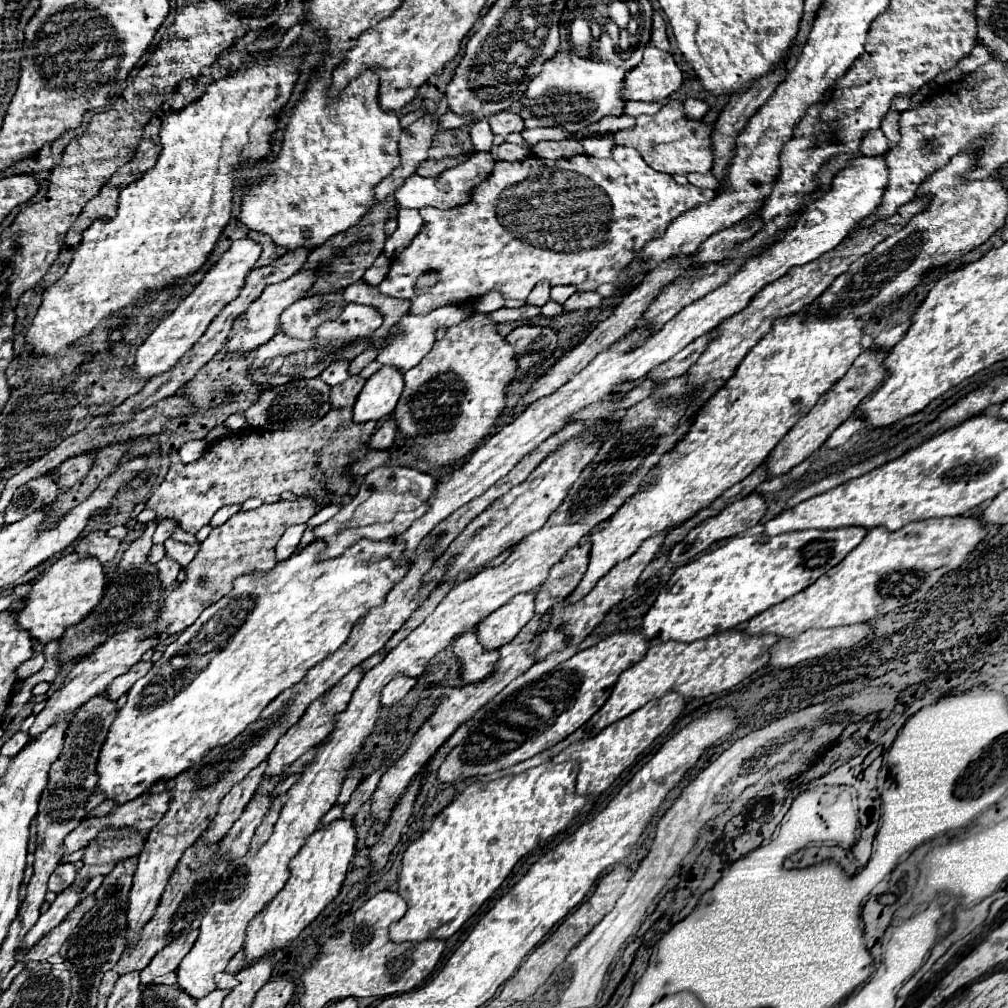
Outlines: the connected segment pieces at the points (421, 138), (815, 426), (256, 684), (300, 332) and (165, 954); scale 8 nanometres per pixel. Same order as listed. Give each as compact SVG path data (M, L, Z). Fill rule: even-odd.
M424 116L402 130L400 136L400 152L402 152L402 164L384 180L384 184L378 184L376 196L378 202L382 202L388 194L392 194L396 188L404 184L406 178L410 178L420 162L426 160L428 148L432 144L432 136L436 134L436 120L430 116Z
M864 350L858 360L854 360L850 372L838 382L838 386L834 386L830 392L826 392L826 396L822 396L822 400L818 400L818 404L786 434L786 440L782 440L782 444L778 444L772 454L766 460L766 478L776 478L780 474L790 472L794 466L798 466L802 460L806 460L812 452L816 452L826 438L842 424L846 422L852 412L858 408L858 404L876 388L882 384L886 370L882 366L886 354L880 350Z
M394 538L382 542L360 540L348 548L344 556L318 562L316 558L322 548L326 548L322 542L312 542L288 560L278 562L266 574L240 576L232 592L206 608L202 616L166 648L152 670L132 686L128 702L112 722L96 764L96 790L100 790L106 800L122 806L142 796L150 786L176 778L194 762L202 760L212 748L232 742L248 724L258 720L260 712L278 694L298 684L312 666L336 652L350 636L354 622L370 608L382 604L390 588L408 570L408 564L396 566L402 560L404 548L396 546Z
M328 292L302 298L294 302L280 320L280 330L292 338L310 340L314 338L320 324L340 316L346 306L342 292Z
M190 930L186 936L180 936L178 940L170 942L166 948L162 948L162 952L158 952L158 956L154 956L154 960L140 972L142 984L150 984L154 978L176 970L180 966L182 958L192 950L198 934L200 934L198 930Z

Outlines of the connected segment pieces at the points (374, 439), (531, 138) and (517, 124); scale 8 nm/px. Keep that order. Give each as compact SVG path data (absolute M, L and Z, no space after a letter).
M386 420L382 422L382 426L370 436L368 440L368 448L370 450L386 450L392 446L394 442L394 434L396 434L396 422L394 420Z
M534 128L534 130L522 132L522 138L530 146L536 146L538 142L544 142L544 140L560 140L560 138L568 138L568 136L570 134L566 130L560 130L560 128Z
M492 116L488 122L492 126L492 132L500 136L508 136L512 132L524 130L524 120L520 116Z

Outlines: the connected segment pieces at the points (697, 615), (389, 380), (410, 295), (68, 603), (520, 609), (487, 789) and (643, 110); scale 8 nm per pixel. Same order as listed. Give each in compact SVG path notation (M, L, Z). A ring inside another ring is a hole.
M836 528L836 530L806 530L806 532L790 532L790 534L778 534L778 536L738 536L730 538L728 544L724 544L718 550L700 554L686 566L680 566L672 580L660 590L654 606L648 610L642 622L642 632L648 636L650 642L694 642L730 628L736 628L738 624L754 618L756 614L768 610L774 604L780 604L782 600L802 592L810 584L814 584L822 574L826 574L830 568L840 564L868 534L868 528Z
M382 366L376 374L372 374L356 404L354 404L354 422L368 422L368 420L382 420L384 416L392 414L398 398L404 390L402 372L396 366Z
M616 146L612 156L606 160L600 158L592 158L592 156L574 156L574 158L560 158L560 160L544 160L544 158L528 158L522 162L496 162L494 172L478 186L474 188L472 194L472 202L464 204L462 208L452 208L452 210L438 210L438 208L422 208L420 214L424 218L424 226L420 230L420 234L412 240L412 244L398 254L396 258L392 258L390 264L390 274L380 282L378 290L386 296L394 296L394 298L408 298L412 302L412 314L428 314L434 308L446 306L446 304L458 304L458 302L466 302L474 296L482 296L490 290L498 290L502 292L504 298L528 298L528 294L532 292L532 288L540 282L540 280L550 280L552 286L558 284L572 284L578 290L596 290L600 284L604 282L616 282L622 274L628 272L628 264L634 260L634 256L642 250L642 246L652 240L662 236L662 232L668 228L668 224L680 216L682 212L696 208L700 204L708 204L716 198L714 190L702 190L696 188L692 184L680 186L674 182L674 178L670 174L662 174L656 172L654 168L650 168L644 158L634 152L634 148L624 148L624 146ZM424 272L438 272L438 282L434 288L426 290L426 292L416 292L416 280L424 274Z
M72 552L48 566L32 584L28 604L20 612L18 624L20 628L28 630L30 636L40 644L60 640L66 628L82 622L98 606L98 602L104 596L104 588L106 576L102 564L98 564L98 560L82 560L76 552Z
M526 592L522 596L514 596L508 604L492 612L486 620L478 624L478 640L484 650L498 650L504 644L512 642L520 628L534 614L534 594Z
M578 760L562 764L546 762L516 776L504 776L492 782L476 782L448 804L416 842L408 846L398 874L398 894L408 902L406 916L390 926L394 942L422 942L428 938L446 940L456 934L468 918L498 890L516 862L526 856L540 840L546 840L568 826L578 815L588 813L593 804L587 796L576 794Z
M626 102L626 114L628 116L642 116L642 114L654 114L662 106L658 102Z

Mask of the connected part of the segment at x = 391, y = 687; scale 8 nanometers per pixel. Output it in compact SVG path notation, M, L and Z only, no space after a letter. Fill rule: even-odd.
M406 674L394 676L394 680L390 680L382 690L382 706L392 708L394 704L398 704L414 688L416 682L418 682L416 678L410 678Z

